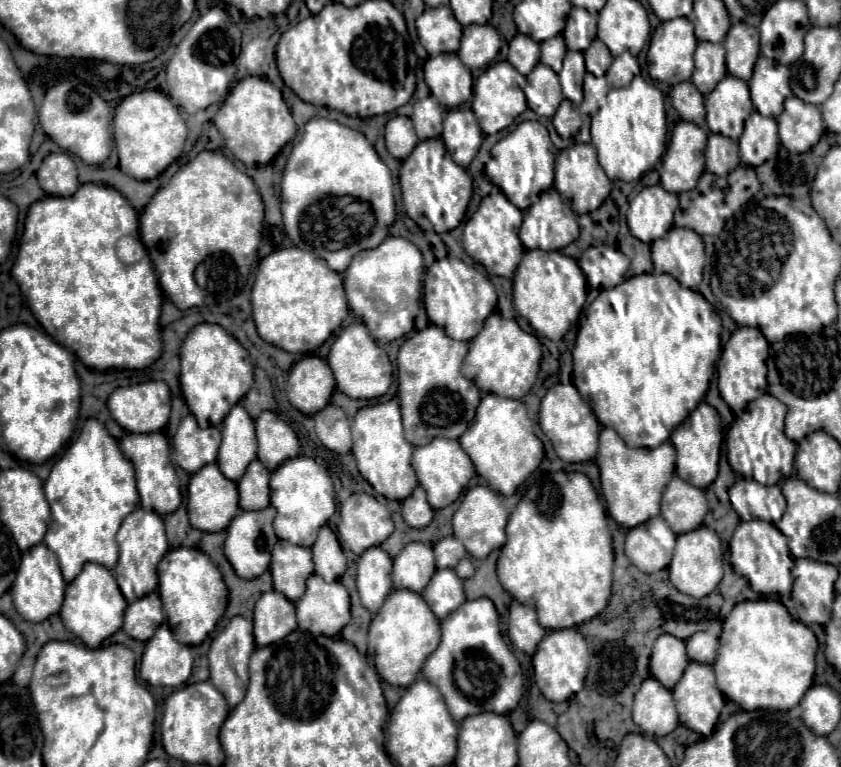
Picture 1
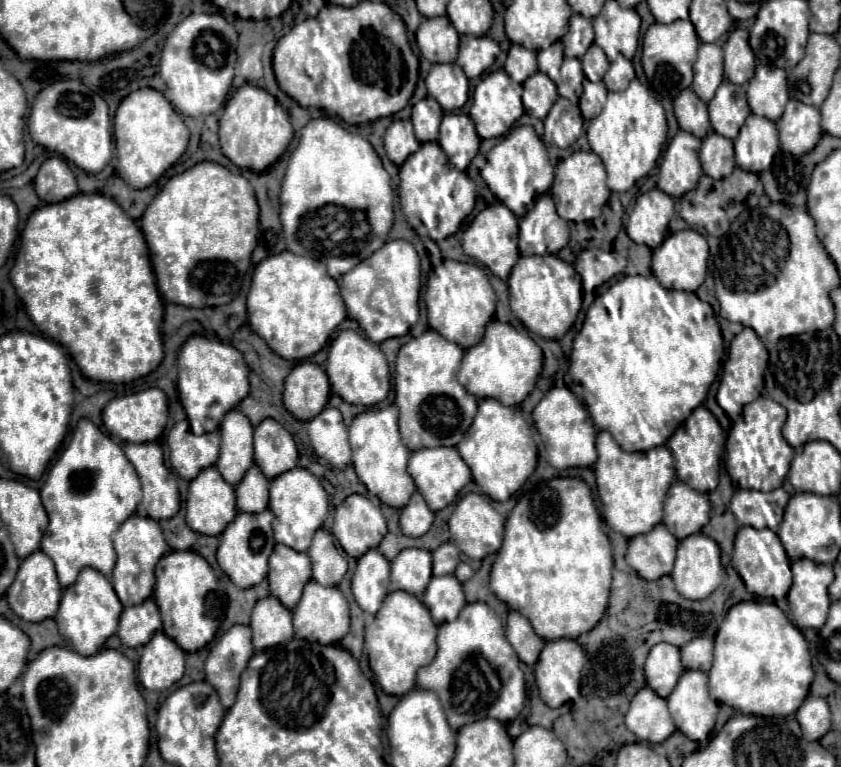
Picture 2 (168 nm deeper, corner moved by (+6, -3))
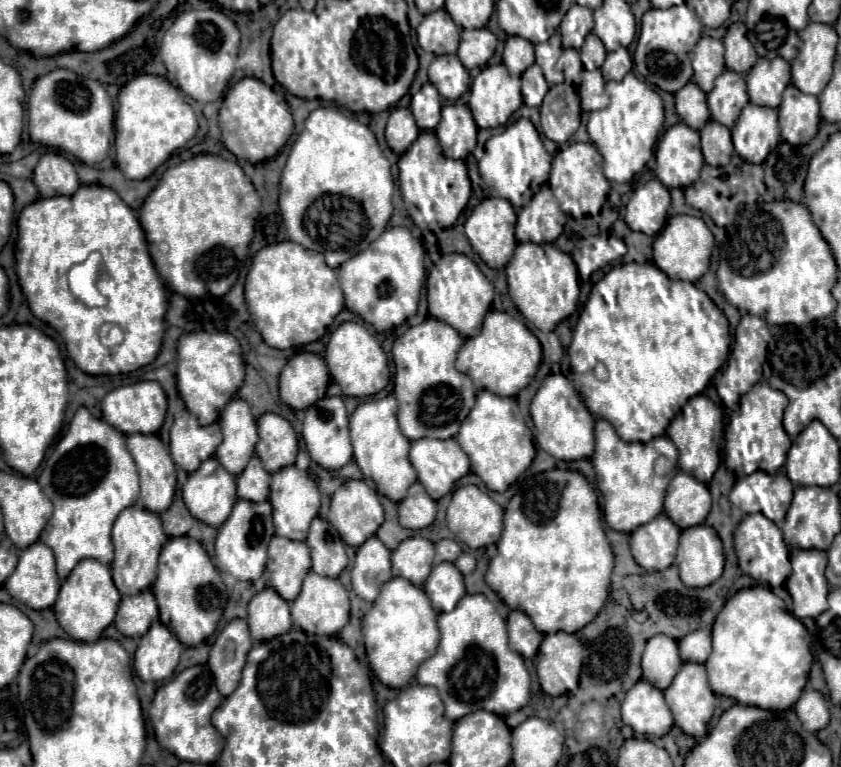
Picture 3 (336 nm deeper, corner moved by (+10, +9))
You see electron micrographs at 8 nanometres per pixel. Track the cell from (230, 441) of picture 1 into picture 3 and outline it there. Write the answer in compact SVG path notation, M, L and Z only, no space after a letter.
M234 398L222 410L218 424L224 440L216 450L216 458L222 462L222 466L226 466L226 470L230 470L230 474L238 476L252 458L254 444L258 442L256 420L250 406L244 400Z

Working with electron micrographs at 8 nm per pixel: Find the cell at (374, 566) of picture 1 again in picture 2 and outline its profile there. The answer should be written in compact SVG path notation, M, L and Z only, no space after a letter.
M376 548L368 550L358 560L352 578L352 592L358 606L368 614L376 614L388 590L390 590L390 562Z

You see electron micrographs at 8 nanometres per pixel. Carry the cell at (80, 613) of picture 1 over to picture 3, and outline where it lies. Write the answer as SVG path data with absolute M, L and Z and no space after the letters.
M82 560L62 582L58 602L54 604L54 612L58 624L64 628L64 632L70 638L82 642L96 642L102 636L104 628L112 624L118 602L120 602L120 594L112 582L110 568L106 564L100 564L98 560Z

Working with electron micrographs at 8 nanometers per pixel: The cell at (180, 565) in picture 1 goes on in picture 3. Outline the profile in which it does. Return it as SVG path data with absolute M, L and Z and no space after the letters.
M190 536L170 538L166 542L160 554L158 578L152 590L160 608L160 621L164 626L170 626L170 632L174 632L174 636L186 646L204 642L216 630L216 624L228 600L226 586L216 566L212 564L202 544Z

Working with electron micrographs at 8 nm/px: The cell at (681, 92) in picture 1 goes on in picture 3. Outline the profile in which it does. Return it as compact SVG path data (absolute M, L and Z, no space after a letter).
M688 82L682 90L678 90L678 94L674 94L674 100L676 112L684 124L694 130L702 130L702 126L706 126L706 122L710 120L706 94L694 82Z

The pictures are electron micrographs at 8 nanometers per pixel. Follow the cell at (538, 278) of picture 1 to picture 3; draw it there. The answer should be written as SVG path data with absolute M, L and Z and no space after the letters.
M520 242L516 246L514 258L506 266L506 278L512 302L518 306L522 316L542 332L554 330L560 320L576 312L580 294L578 270L574 260L566 252L558 250L554 244Z

